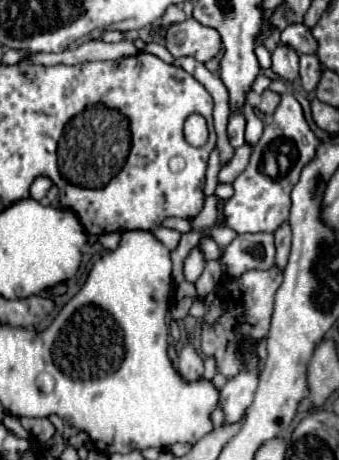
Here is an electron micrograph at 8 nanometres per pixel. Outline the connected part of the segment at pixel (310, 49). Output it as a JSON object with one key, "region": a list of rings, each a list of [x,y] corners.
{"region":[[[292,23],[288,25],[284,31],[282,31],[282,39],[280,39],[282,45],[288,45],[292,47],[298,55],[304,55],[304,53],[316,53],[316,39],[312,37],[310,29],[302,23]]]}

